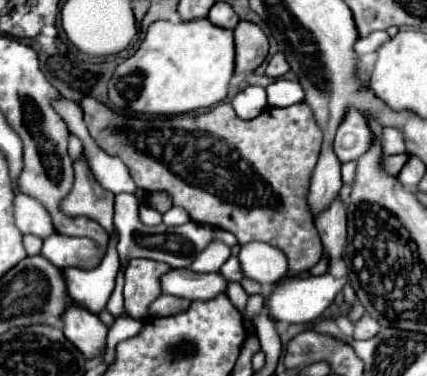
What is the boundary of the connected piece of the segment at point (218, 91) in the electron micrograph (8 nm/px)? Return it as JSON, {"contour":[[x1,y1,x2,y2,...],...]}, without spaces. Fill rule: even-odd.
{"contour":[[206,17,192,19,192,21,154,21,148,27,144,41,140,43,138,51,122,61,110,83,108,83,108,97,114,109,132,109,138,113,186,113,194,109,212,107,224,101,228,93,228,83,234,75,234,33,232,29,222,29,210,23]]}

